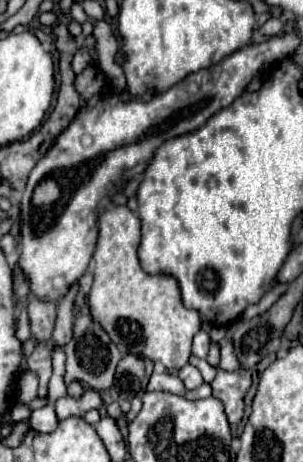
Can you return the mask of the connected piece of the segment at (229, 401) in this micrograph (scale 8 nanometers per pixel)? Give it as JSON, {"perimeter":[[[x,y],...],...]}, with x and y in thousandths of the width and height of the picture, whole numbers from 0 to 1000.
{"perimeter":[[[706,749],[706,758],[686,762],[680,784],[713,797],[713,814],[706,814],[706,823],[693,827],[693,835],[700,835],[700,857],[719,861],[719,866],[739,874],[752,913],[759,913],[766,931],[779,931],[785,913],[792,913],[799,900],[805,900],[805,853],[818,848],[825,827],[832,827],[825,801],[785,801],[785,805],[726,801],[726,797],[719,797],[726,758],[713,758],[713,749]]]}

